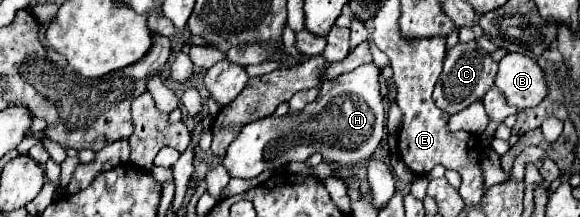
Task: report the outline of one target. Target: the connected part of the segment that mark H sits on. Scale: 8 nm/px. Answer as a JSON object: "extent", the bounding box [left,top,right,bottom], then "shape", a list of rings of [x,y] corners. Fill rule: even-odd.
{"extent":[223,64,385,178],"shape":[[[361,64],[359,68],[337,76],[335,80],[325,80],[321,84],[321,92],[315,102],[307,104],[299,114],[287,114],[283,118],[265,118],[257,120],[253,124],[247,124],[239,136],[231,142],[227,148],[227,154],[223,158],[223,166],[227,168],[231,178],[255,178],[263,170],[275,170],[281,164],[289,162],[305,162],[313,152],[321,152],[325,160],[335,162],[339,166],[351,166],[355,162],[367,160],[373,150],[383,140],[383,128],[385,128],[385,108],[379,94],[379,74],[381,70],[375,64]]]}

